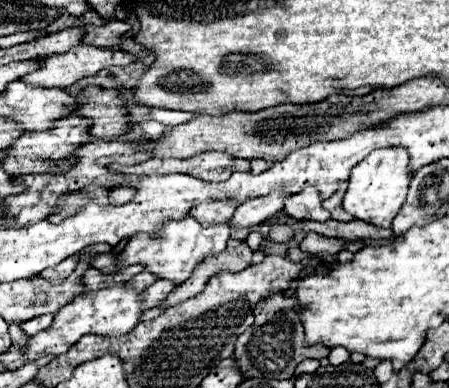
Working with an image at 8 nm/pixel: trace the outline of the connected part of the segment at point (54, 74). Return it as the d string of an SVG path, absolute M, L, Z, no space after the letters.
M78 44L74 46L70 52L66 54L56 54L56 56L48 56L42 58L42 68L24 76L22 80L26 84L38 84L38 86L60 86L60 88L68 88L72 84L76 84L80 78L86 76L94 76L96 72L108 68L108 66L128 66L132 62L136 62L136 56L120 50L120 48L98 48L98 46L88 46L88 44Z

